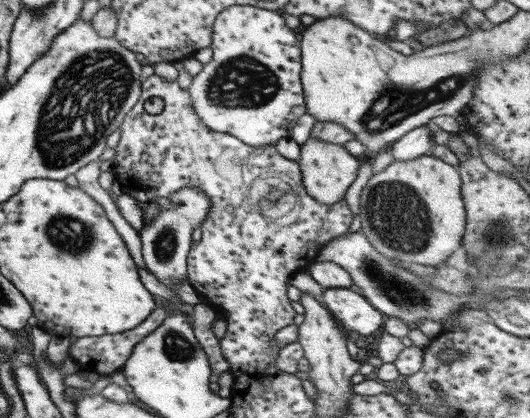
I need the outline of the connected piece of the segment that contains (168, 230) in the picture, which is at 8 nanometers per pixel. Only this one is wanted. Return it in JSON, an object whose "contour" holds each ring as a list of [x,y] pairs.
{"contour":[[[182,188],[174,192],[170,198],[177,204],[175,209],[160,210],[152,222],[145,222],[139,238],[142,242],[142,256],[145,268],[150,274],[157,277],[167,289],[171,289],[175,280],[188,279],[187,256],[191,248],[192,234],[195,229],[201,228],[201,223],[206,219],[211,208],[211,201],[200,188]]]}

